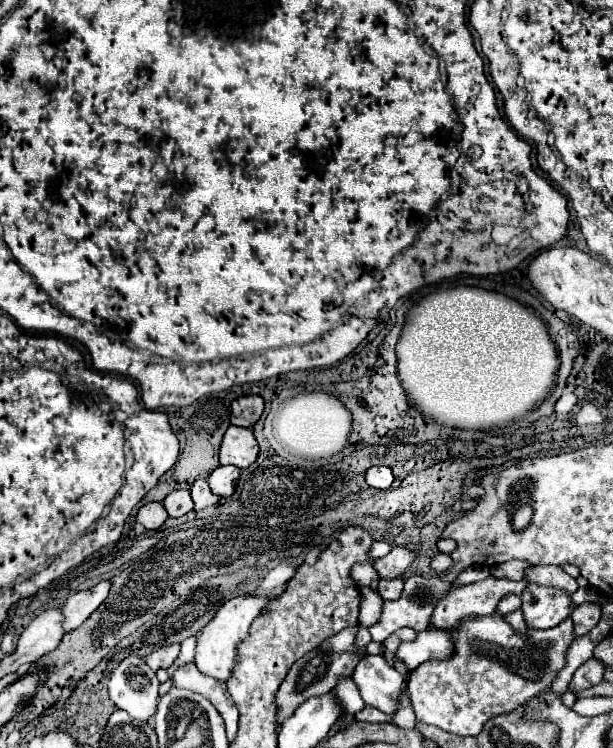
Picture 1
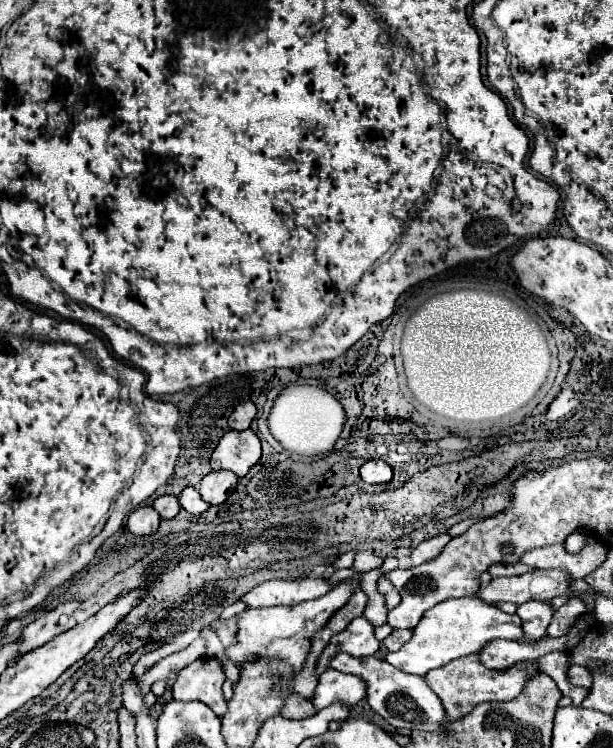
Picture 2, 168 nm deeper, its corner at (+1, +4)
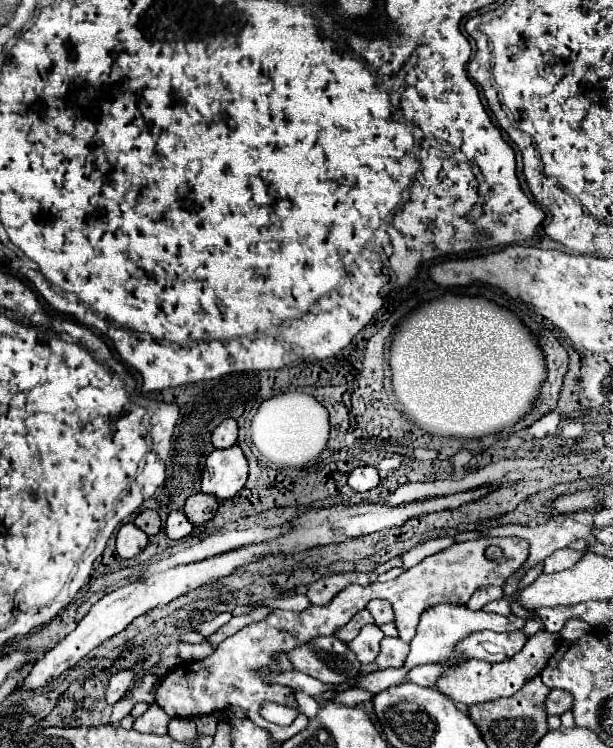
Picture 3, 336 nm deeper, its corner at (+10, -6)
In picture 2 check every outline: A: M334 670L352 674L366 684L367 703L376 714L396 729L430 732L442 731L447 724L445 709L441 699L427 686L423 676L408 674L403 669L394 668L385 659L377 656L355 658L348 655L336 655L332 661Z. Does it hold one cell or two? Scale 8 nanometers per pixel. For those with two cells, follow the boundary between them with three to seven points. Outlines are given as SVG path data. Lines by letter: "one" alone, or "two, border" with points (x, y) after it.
A: one

